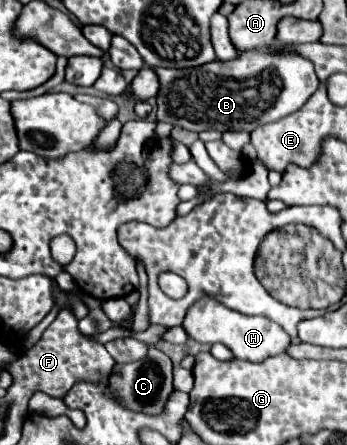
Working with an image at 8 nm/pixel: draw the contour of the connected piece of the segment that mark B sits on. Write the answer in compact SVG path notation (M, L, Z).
M252 50L230 62L214 60L196 70L156 70L160 74L158 120L186 130L246 130L276 122L300 106L318 88L314 64L300 54Z

